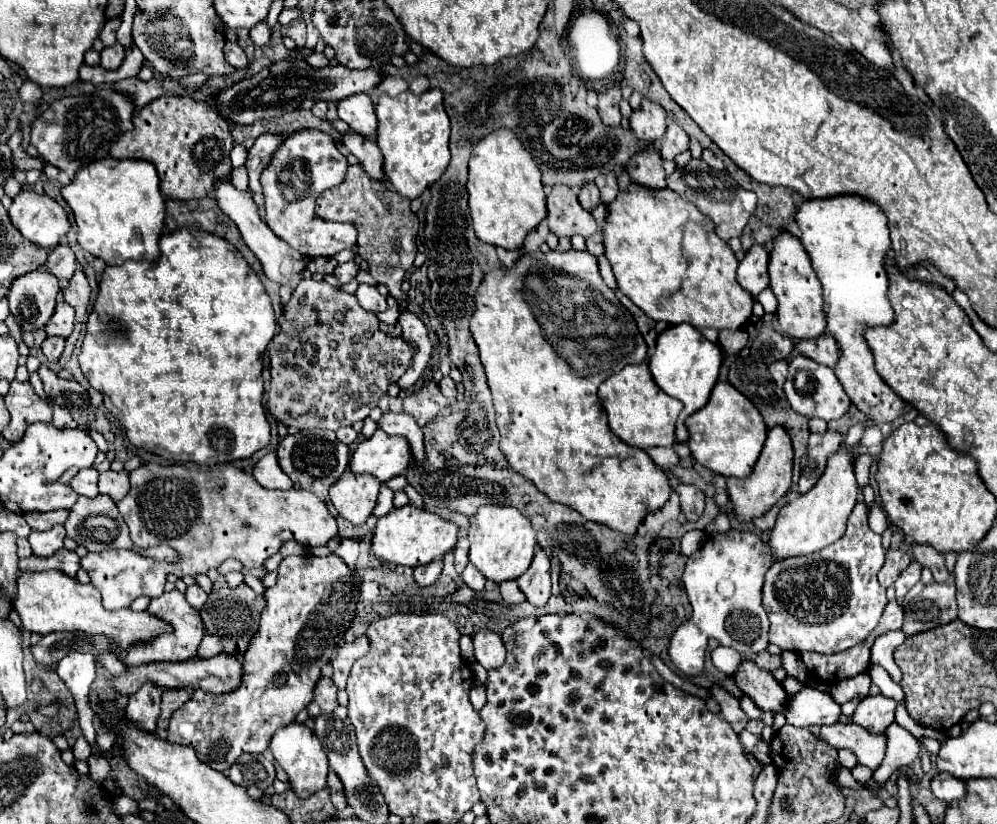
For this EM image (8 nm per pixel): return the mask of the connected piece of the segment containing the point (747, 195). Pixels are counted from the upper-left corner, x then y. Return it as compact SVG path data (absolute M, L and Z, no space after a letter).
M702 158L700 160L690 160L684 168L676 168L668 176L668 188L680 194L686 202L692 202L702 214L706 214L714 222L714 232L722 240L730 240L734 236L740 236L744 226L748 224L750 216L756 210L756 194L742 190L734 178L728 176L726 170L714 170L710 168Z

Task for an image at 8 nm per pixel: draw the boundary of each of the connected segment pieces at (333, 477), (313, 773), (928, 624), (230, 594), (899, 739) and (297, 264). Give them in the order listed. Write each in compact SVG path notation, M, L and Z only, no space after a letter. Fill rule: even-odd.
M302 430L294 436L286 436L278 446L278 462L282 470L290 476L296 490L310 490L322 502L328 504L328 488L340 478L348 468L350 450L346 444L338 442L336 434L330 430Z
M292 722L290 726L284 726L282 730L278 730L272 736L270 742L270 750L276 758L276 762L286 770L286 774L290 776L290 784L294 788L294 792L300 798L308 798L312 794L316 794L318 790L322 790L326 786L326 776L328 776L328 758L326 752L322 750L318 738L314 736L314 732L304 726L304 724L296 724Z
M928 584L906 608L904 632L908 636L926 632L930 628L958 620L956 586L950 584Z
M240 584L238 588L214 588L208 594L208 602L206 606L200 610L200 616L204 620L204 628L212 634L218 634L222 638L224 650L228 654L234 656L242 656L252 640L252 636L258 630L258 622L260 622L260 612L264 610L266 600L264 596L256 594L248 584Z
M894 722L894 726L890 726L886 730L886 734L888 734L886 758L882 760L882 764L872 774L872 780L876 784L884 784L898 768L910 766L918 758L918 750L920 750L918 740L896 722Z
M218 180L216 188L214 188L214 196L218 198L218 206L222 212L226 212L230 216L230 220L236 222L240 234L242 234L242 240L246 242L246 246L254 252L254 256L260 260L262 264L262 270L264 270L264 276L270 280L270 282L276 282L276 284L286 284L290 286L292 290L298 286L298 282L302 280L302 270L306 270L306 264L308 264L308 258L298 254L298 250L294 250L292 246L288 246L286 242L278 240L272 230L266 226L266 222L260 218L258 214L258 206L254 204L252 200L252 194L250 190L248 192L240 192L232 186L230 180Z

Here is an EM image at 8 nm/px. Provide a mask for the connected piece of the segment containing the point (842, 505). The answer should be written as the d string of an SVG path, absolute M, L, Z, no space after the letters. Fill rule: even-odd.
M842 446L838 452L834 452L828 462L822 478L816 482L816 486L794 498L790 504L786 504L776 520L776 526L772 528L768 548L774 556L774 560L784 560L800 554L812 554L816 550L822 550L824 546L836 542L846 532L846 520L856 504L858 498L858 484L854 476L854 452L846 446Z

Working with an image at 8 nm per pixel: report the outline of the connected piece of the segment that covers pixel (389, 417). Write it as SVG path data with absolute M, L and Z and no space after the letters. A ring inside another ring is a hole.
M386 412L386 414L380 418L378 426L380 426L386 434L400 434L400 436L404 436L404 438L410 442L410 446L412 446L414 450L418 450L418 456L414 456L414 462L416 462L416 464L424 460L424 456L422 456L422 454L424 454L422 430L420 430L420 426L414 422L414 418L410 418L410 414L406 414L406 412L400 412L400 414Z

